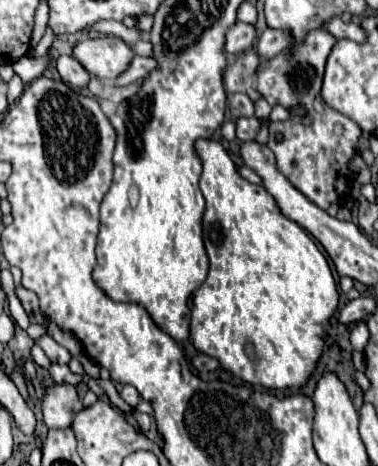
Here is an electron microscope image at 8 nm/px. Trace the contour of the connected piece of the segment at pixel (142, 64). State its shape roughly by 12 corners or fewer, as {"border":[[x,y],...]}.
{"border":[[134,56],[130,66],[114,78],[116,86],[142,80],[156,60]]}

